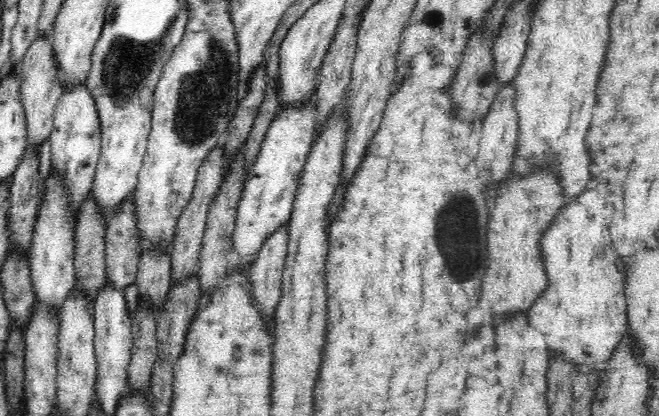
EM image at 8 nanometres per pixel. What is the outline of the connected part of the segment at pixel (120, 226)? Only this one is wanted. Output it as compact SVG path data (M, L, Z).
M133 198L123 203L111 218L105 234L105 280L106 284L123 293L134 284L141 253L138 251L136 217L133 216Z

